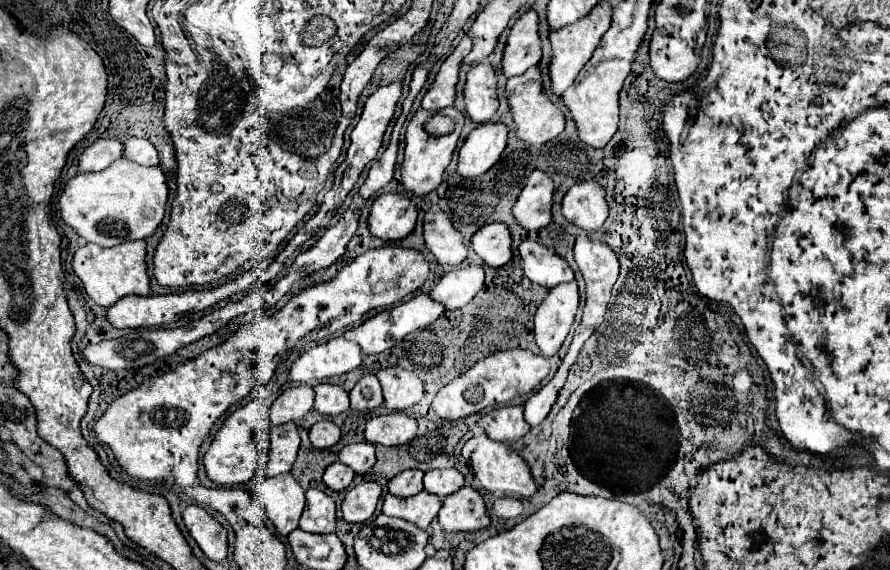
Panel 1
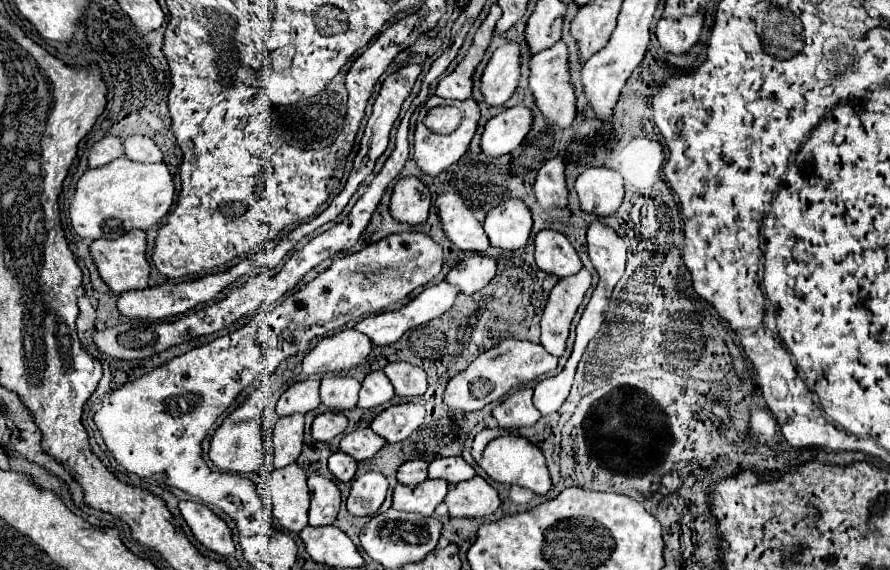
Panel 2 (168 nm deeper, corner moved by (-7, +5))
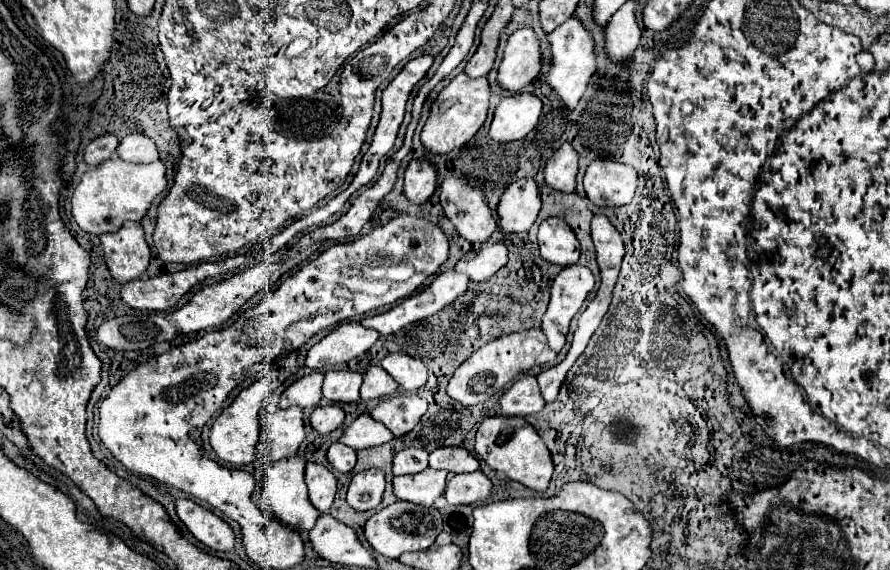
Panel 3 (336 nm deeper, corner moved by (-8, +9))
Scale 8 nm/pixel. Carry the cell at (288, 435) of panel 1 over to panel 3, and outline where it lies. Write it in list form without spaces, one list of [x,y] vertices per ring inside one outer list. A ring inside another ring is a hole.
[[[287,408],[273,412],[267,420],[267,440],[269,440],[271,460],[295,456],[301,442],[305,440],[303,410]]]

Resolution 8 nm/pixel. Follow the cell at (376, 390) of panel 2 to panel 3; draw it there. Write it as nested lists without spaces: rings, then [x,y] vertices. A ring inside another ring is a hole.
[[[371,366],[365,372],[363,384],[361,384],[361,400],[375,400],[393,394],[399,388],[399,384],[381,368],[381,366]]]

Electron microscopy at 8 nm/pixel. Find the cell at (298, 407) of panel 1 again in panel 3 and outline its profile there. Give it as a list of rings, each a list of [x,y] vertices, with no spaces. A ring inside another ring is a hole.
[[[313,372],[303,376],[301,380],[293,382],[279,400],[279,408],[291,408],[291,406],[299,406],[299,408],[315,408],[321,400],[321,386],[323,386],[323,374],[321,372]]]

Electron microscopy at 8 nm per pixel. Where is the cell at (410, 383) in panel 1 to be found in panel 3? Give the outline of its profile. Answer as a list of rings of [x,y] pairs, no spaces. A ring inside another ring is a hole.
[[[403,352],[389,354],[381,360],[381,366],[395,378],[395,382],[407,390],[415,392],[427,382],[427,368],[421,360],[415,360]]]

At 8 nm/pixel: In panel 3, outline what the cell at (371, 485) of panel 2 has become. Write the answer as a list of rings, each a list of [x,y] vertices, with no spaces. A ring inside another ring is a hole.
[[[369,468],[351,478],[347,502],[355,510],[373,510],[381,504],[385,492],[385,474],[379,468]]]

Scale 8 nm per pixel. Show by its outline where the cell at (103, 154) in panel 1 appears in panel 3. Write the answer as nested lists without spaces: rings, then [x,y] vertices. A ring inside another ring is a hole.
[[[111,134],[99,136],[99,138],[95,138],[95,140],[85,148],[85,162],[87,162],[89,166],[97,166],[97,164],[105,162],[107,158],[111,158],[111,156],[115,154],[117,146],[119,146],[119,138],[117,138],[117,136],[111,136]]]

